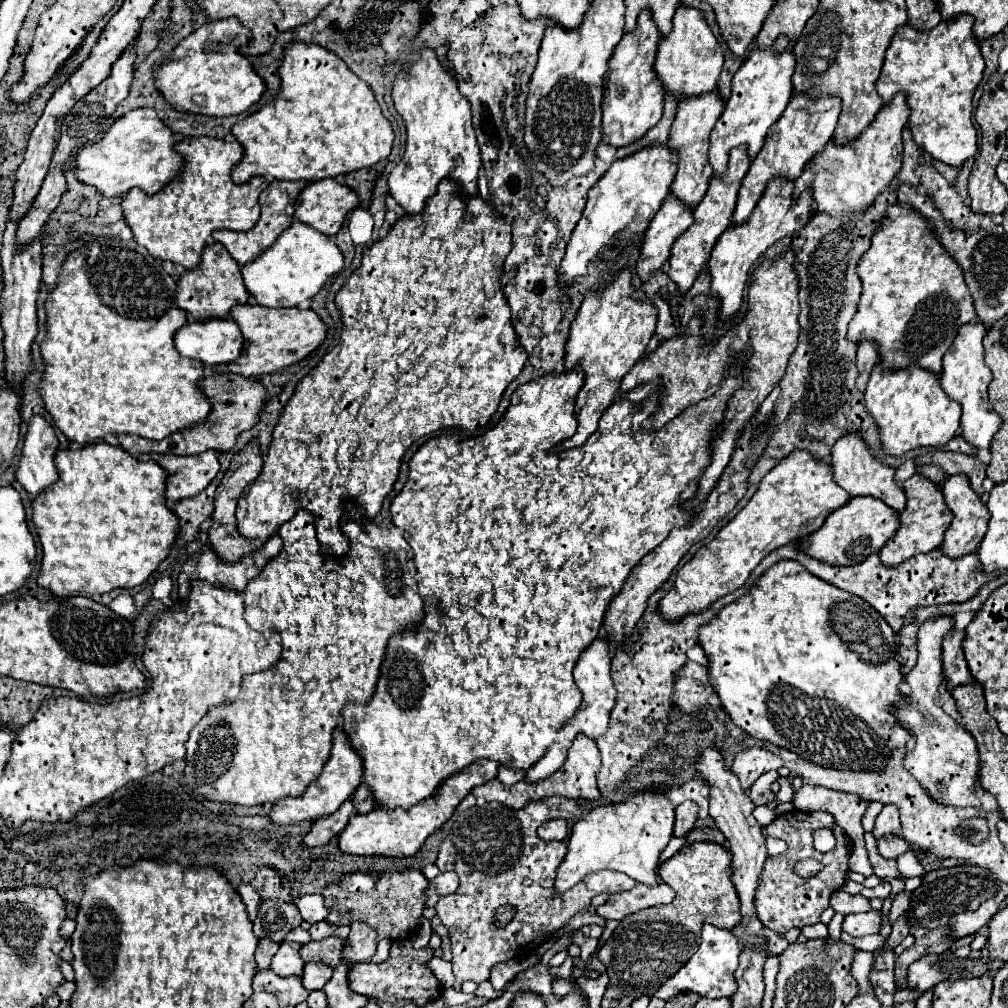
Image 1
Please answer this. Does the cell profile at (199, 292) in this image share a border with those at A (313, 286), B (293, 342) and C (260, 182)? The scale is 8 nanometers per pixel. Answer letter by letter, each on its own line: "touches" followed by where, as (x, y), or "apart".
A: touches (244, 283)
B: touches (235, 306)
C: touches (200, 258)

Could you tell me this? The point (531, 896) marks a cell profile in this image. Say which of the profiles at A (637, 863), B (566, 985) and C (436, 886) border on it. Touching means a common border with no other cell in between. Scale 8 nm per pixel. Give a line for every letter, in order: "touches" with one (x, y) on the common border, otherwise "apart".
A: touches (556, 872)
B: apart
C: touches (457, 878)

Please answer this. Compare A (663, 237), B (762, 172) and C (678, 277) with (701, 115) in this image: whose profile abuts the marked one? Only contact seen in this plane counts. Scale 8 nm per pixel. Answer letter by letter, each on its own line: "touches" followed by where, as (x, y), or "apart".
A: touches (681, 202)
B: apart
C: touches (705, 193)

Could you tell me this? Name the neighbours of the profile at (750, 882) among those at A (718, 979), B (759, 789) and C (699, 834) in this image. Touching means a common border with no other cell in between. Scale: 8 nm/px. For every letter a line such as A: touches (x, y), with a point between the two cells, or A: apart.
A: touches (736, 937)
B: touches (750, 798)
C: touches (723, 835)

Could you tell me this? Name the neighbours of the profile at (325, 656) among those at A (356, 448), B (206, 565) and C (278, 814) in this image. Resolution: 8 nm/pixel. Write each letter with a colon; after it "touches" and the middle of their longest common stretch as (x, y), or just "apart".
A: touches (339, 526)
B: touches (266, 562)
C: touches (318, 774)

